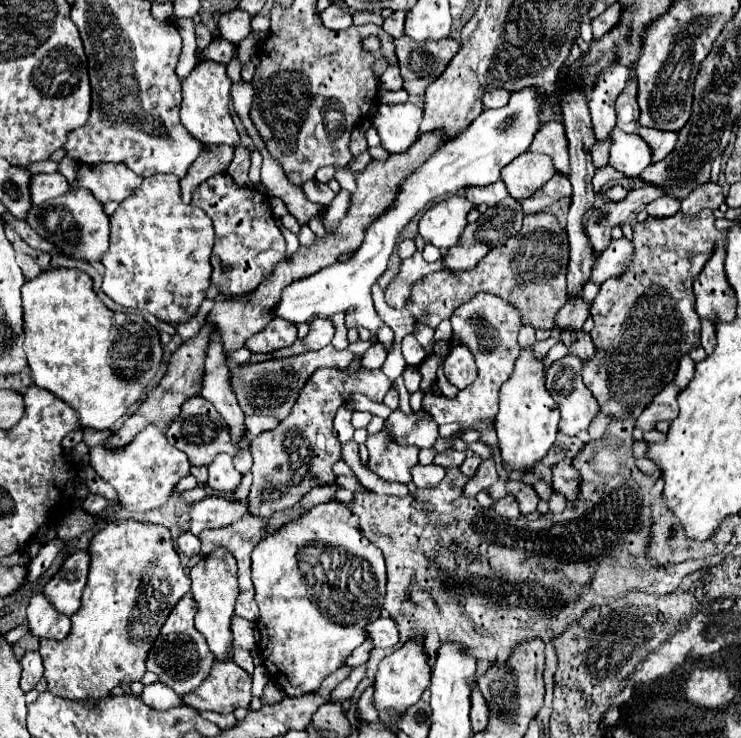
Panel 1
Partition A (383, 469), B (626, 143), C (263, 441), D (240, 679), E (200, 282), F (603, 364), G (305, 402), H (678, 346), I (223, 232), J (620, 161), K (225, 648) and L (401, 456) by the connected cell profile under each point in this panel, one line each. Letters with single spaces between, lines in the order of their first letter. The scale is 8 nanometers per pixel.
A L
B J
C G
D
E
F H
I
K

